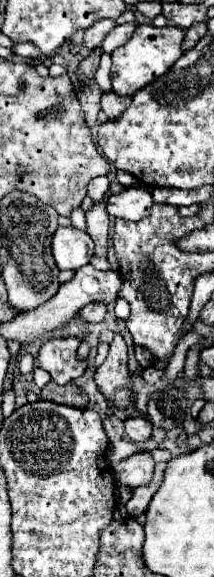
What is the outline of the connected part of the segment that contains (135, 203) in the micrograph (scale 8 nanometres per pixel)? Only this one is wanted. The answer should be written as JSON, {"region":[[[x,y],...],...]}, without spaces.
{"region":[[[152,186],[126,188],[116,196],[108,198],[108,214],[138,222],[150,214],[152,208]]]}

